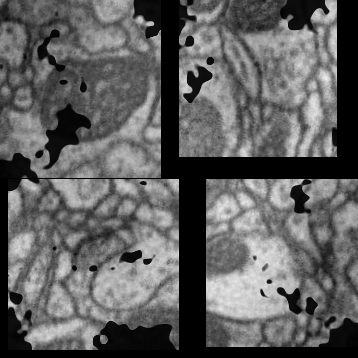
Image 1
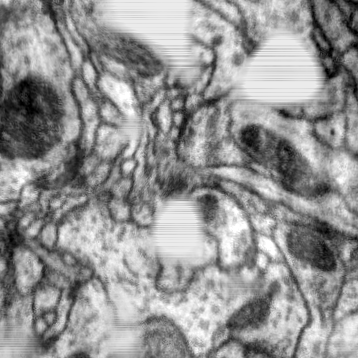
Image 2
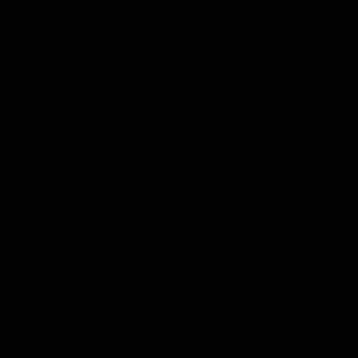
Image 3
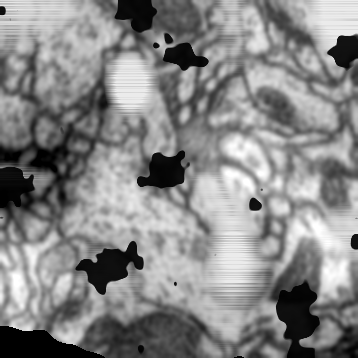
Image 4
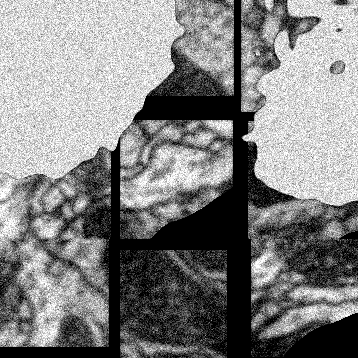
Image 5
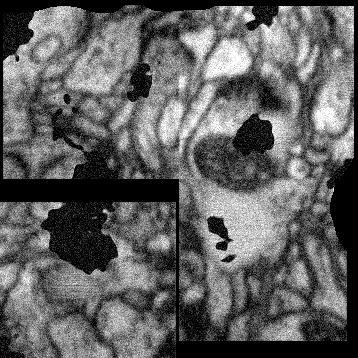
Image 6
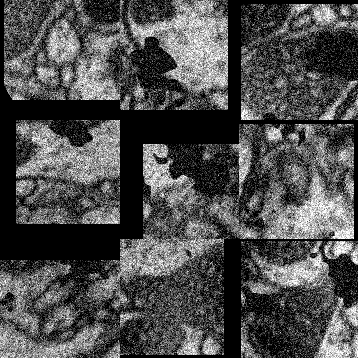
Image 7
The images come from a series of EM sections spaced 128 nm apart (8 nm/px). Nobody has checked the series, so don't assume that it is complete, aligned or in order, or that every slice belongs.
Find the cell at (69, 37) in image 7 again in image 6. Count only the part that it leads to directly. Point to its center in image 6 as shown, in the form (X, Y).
(333, 108)

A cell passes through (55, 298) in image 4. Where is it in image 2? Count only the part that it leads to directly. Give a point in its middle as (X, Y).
(46, 297)

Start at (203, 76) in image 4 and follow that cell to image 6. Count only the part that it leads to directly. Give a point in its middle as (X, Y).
(91, 108)

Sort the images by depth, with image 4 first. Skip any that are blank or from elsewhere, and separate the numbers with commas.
4, 2, 6, 1, 5, 7

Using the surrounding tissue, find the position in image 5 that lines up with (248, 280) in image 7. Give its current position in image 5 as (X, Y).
(56, 223)

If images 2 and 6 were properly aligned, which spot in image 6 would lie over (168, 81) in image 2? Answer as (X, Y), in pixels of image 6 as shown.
(129, 127)

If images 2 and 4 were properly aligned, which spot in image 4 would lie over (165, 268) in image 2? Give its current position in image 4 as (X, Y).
(193, 247)

